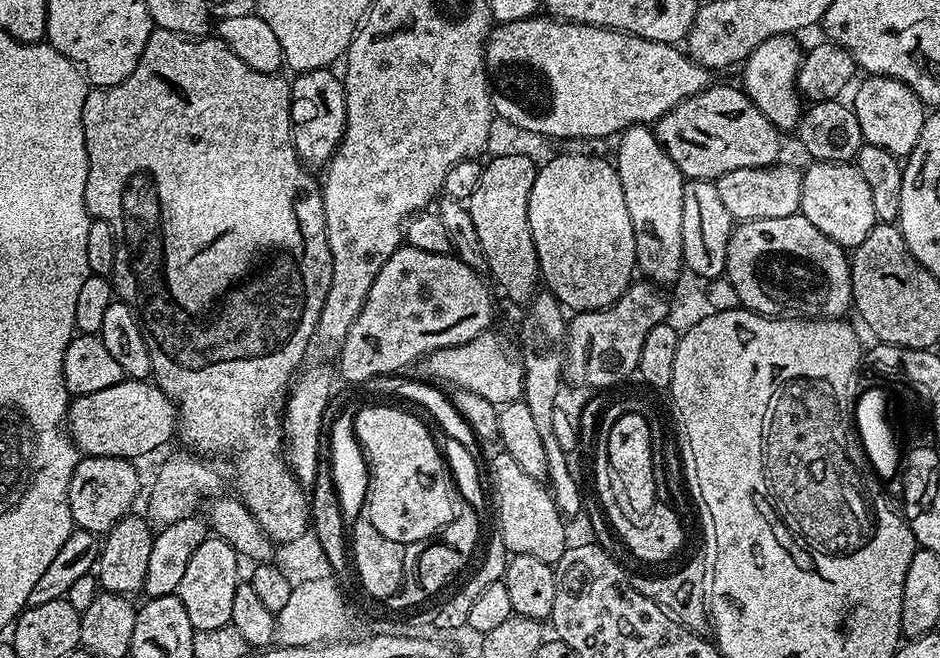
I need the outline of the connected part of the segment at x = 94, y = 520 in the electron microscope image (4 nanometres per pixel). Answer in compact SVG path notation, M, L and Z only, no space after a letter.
M84 456L74 470L68 487L73 525L82 531L107 534L124 516L133 511L132 503L140 492L137 465L120 456Z

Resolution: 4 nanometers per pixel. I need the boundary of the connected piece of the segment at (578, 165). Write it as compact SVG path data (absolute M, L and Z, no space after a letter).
M565 154L541 163L534 186L530 186L528 217L543 287L553 292L565 309L597 312L622 298L637 271L636 247L615 163L602 157Z

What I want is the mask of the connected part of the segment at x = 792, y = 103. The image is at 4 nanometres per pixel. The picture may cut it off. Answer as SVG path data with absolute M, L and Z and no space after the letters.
M776 35L766 39L750 53L741 69L743 72L740 84L744 92L762 110L762 114L782 132L790 129L793 131L799 125L802 111L796 78L803 60L803 51L795 40L797 39L793 35Z

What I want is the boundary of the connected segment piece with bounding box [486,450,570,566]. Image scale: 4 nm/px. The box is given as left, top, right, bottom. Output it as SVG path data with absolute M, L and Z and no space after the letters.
M506 451L498 454L486 466L486 476L492 479L490 496L496 499L495 511L501 522L502 539L511 555L530 554L530 558L542 558L542 562L555 566L558 558L570 546L568 532L564 529L565 517L558 510L551 491L541 480L530 478L514 458Z

